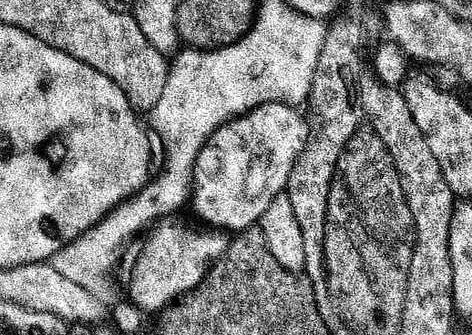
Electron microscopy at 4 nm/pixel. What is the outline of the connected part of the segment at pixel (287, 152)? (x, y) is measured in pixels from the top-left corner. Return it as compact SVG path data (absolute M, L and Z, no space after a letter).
M266 104L254 110L250 115L250 121L253 123L252 131L256 134L253 141L248 145L228 148L214 168L209 165L208 160L201 160L196 169L192 197L192 205L195 205L197 215L204 222L234 233L252 227L257 228L268 217L268 213L278 206L278 202L287 192L289 181L300 164L310 139L307 122L303 122L297 116L299 114L295 108L282 104Z

